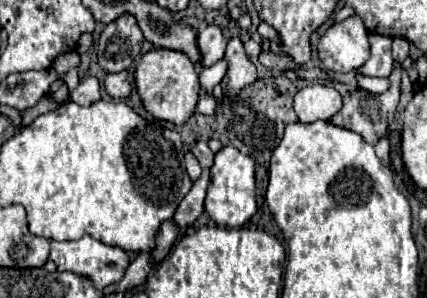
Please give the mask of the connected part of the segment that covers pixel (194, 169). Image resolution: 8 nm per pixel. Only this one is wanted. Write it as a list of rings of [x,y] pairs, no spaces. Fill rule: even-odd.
[[[186,152],[184,162],[186,162],[186,170],[188,170],[190,178],[198,178],[198,176],[200,176],[200,172],[202,172],[202,168],[200,168],[200,164],[198,164],[196,156],[194,156],[192,152]]]

